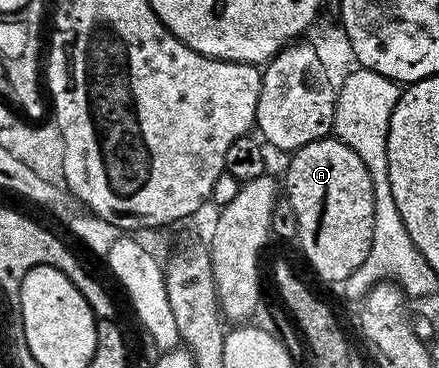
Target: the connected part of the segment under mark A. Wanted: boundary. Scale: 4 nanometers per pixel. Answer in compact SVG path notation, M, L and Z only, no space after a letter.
M337 138L317 140L308 146L298 149L290 157L284 173L284 196L292 202L292 210L298 223L297 243L302 243L302 252L314 272L322 280L331 280L341 285L368 258L372 246L372 226L374 225L374 199L372 198L372 178L364 170L364 162L344 146Z

